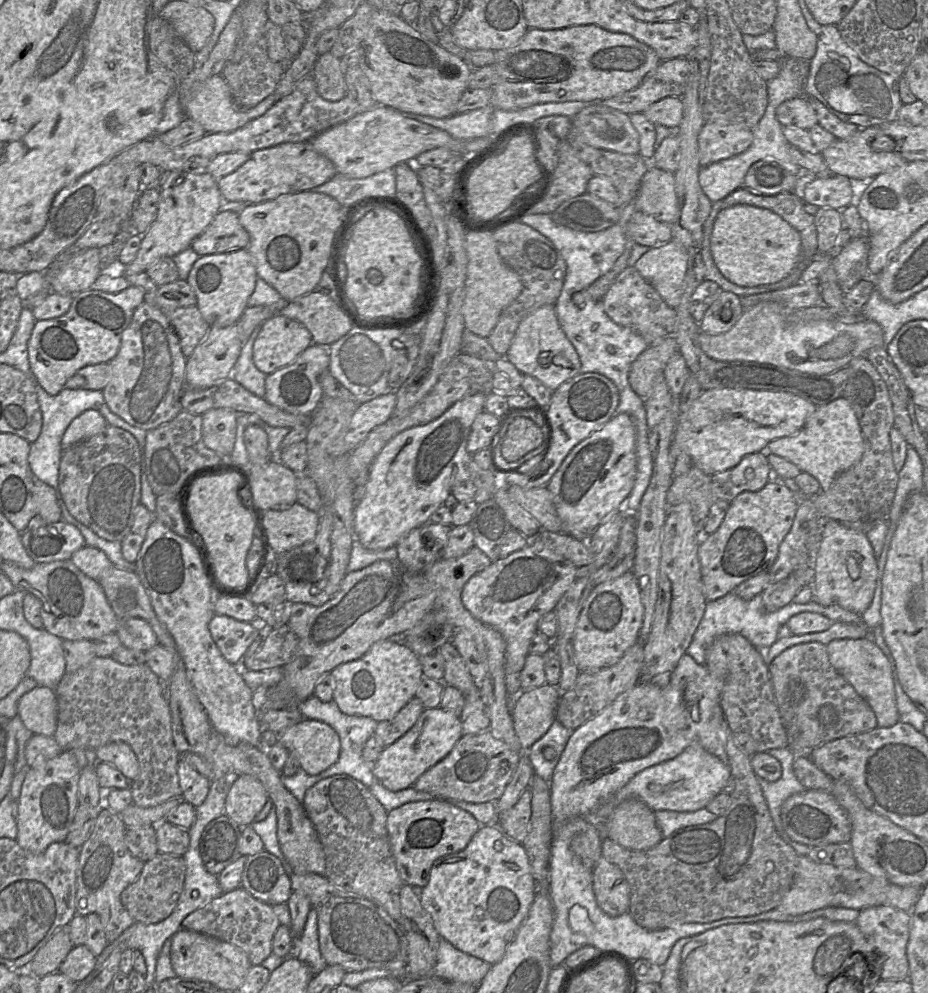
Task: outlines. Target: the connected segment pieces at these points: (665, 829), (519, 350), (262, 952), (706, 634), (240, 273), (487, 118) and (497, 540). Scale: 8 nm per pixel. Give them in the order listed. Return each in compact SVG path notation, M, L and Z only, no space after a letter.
M705 807L692 812L660 810L654 813L657 826L664 838L681 828L709 823L718 817Z
M544 305L519 324L506 356L523 375L530 375L555 391L562 383L580 374L579 356L561 329L554 305Z
M242 886L222 893L204 907L188 914L182 921L182 928L239 947L246 953L251 965L260 965L272 953L272 940L279 925L271 905L256 899Z
M732 591L719 599L707 601L704 615L686 650L686 654L690 655L698 664L705 665L706 651L716 638L724 634L742 635L761 653L761 651L769 649L773 643L776 643L780 628L787 624L792 616L805 611L822 614L833 622L863 624L861 614L839 605L822 606L815 600L811 600L806 604L791 602L778 610L766 612L762 594L750 600L744 600Z
M247 249L200 256L186 281L197 297L197 307L210 327L236 324L249 306L258 275L254 259Z
M492 105L457 113L447 118L434 118L414 113L402 113L430 126L442 129L457 139L474 139L491 133L491 119L495 108Z
M493 498L477 505L469 525L474 534L474 546L492 562L500 559L502 541L512 527Z

